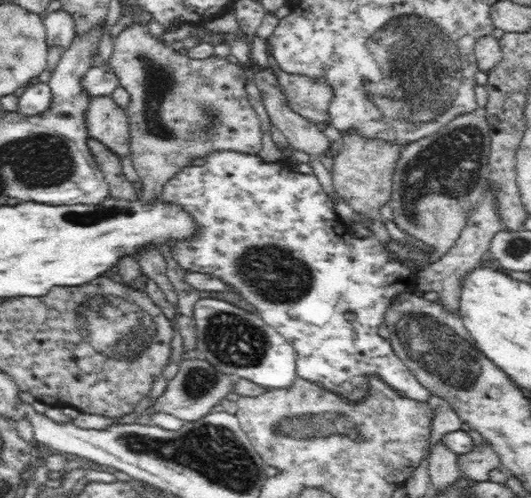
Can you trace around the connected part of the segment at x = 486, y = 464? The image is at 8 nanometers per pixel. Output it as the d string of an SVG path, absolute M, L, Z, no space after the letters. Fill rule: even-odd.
M484 441L482 444L474 446L470 453L458 455L458 469L461 477L477 482L489 481L488 473L492 469L502 467L498 454L490 444Z

